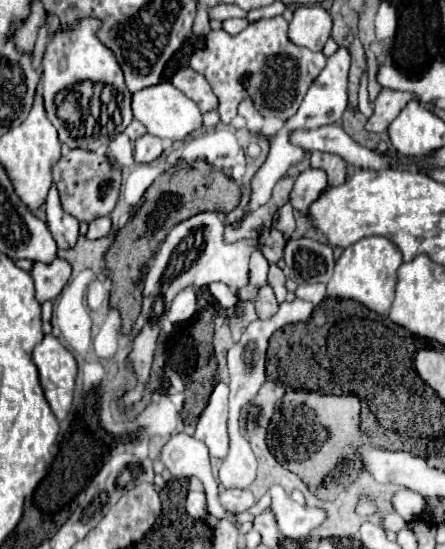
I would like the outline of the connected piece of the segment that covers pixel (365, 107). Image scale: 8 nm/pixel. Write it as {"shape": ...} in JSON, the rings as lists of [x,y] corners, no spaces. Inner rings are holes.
{"shape":[[[365,70],[361,78],[359,92],[358,92],[358,108],[359,111],[366,117],[369,118],[373,114],[373,107],[368,97],[368,74]]]}

